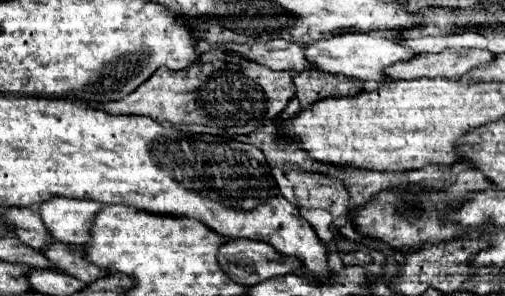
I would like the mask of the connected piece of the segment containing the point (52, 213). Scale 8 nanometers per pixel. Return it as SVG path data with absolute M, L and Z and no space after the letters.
M53 198L39 206L39 214L55 240L81 246L89 244L91 226L99 210L99 202L75 198Z

